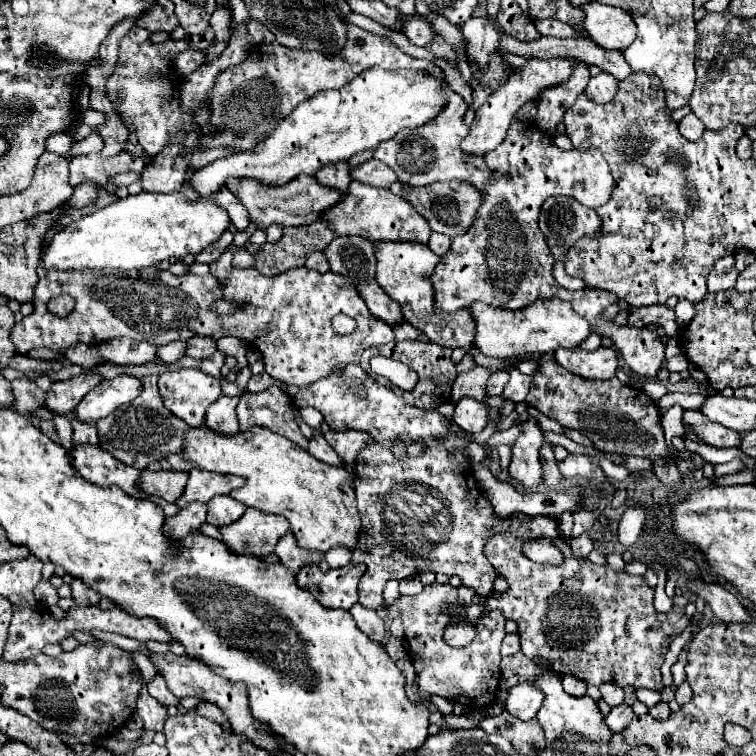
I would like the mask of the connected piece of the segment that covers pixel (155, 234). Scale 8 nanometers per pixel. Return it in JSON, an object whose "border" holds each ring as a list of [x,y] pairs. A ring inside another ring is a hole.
{"border":[[[141,192],[115,200],[109,206],[71,222],[53,236],[53,242],[43,246],[41,266],[47,270],[141,270],[159,260],[179,260],[187,254],[197,254],[213,244],[231,224],[227,212],[211,200],[191,202],[179,192],[155,194]]]}

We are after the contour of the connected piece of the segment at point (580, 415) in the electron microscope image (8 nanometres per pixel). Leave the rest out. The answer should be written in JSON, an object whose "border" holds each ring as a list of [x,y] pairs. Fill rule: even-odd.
{"border":[[[545,354],[539,358],[539,370],[533,376],[527,402],[547,418],[553,418],[565,428],[573,428],[587,436],[597,450],[619,456],[641,456],[651,460],[653,472],[667,486],[677,484],[681,480],[681,472],[677,470],[677,464],[671,458],[669,446],[663,436],[659,410],[643,390],[625,386],[617,378],[585,380],[559,366],[553,354]]]}

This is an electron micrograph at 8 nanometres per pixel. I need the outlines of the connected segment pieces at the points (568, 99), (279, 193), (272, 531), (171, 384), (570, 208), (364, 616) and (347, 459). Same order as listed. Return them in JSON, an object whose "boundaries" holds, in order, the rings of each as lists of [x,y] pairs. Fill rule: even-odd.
{"boundaries":[[[[573,58],[571,62],[575,68],[573,68],[573,74],[569,76],[569,80],[559,86],[545,88],[541,92],[541,102],[537,104],[539,112],[537,112],[535,124],[551,134],[555,132],[557,124],[563,120],[563,114],[567,112],[567,108],[571,108],[571,104],[575,104],[577,96],[587,88],[587,82],[591,78],[587,62],[577,60],[577,58]]],[[[297,176],[291,180],[291,184],[283,184],[279,188],[267,188],[265,184],[259,184],[257,180],[247,180],[247,178],[231,178],[227,180],[225,188],[235,194],[241,204],[249,212],[249,220],[257,228],[269,228],[271,224],[277,226],[303,226],[311,224],[313,220],[319,218],[319,214],[331,206],[335,206],[341,200],[341,194],[335,192],[333,188],[319,186],[315,176]]],[[[247,508],[247,512],[239,520],[219,528],[229,548],[239,554],[253,554],[259,558],[271,554],[275,550],[275,544],[287,530],[287,518],[265,514],[255,508]]],[[[175,370],[159,376],[159,394],[167,410],[189,426],[201,426],[205,410],[221,396],[219,380],[201,370]]],[[[549,198],[539,214],[539,228],[545,234],[551,256],[565,262],[569,250],[579,238],[595,238],[601,232],[601,218],[595,210],[579,204],[573,198]]],[[[357,602],[349,612],[355,618],[355,622],[357,622],[361,632],[365,632],[375,642],[383,640],[383,636],[385,636],[385,622],[381,620],[381,616],[377,616],[375,610],[367,610],[367,608],[363,608]]],[[[345,430],[345,432],[328,431],[324,434],[324,437],[333,446],[334,450],[337,450],[343,464],[353,464],[355,456],[363,448],[363,444],[367,444],[371,440],[367,434],[357,432],[357,430]]]]}

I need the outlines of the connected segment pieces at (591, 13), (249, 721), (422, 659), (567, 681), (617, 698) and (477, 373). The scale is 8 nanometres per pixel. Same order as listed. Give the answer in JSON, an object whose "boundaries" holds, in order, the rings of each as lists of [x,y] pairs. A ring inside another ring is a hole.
{"boundaries":[[[[589,2],[585,6],[585,14],[585,32],[601,48],[615,48],[623,52],[637,36],[633,18],[617,6]]],[[[171,652],[167,654],[149,654],[149,660],[153,662],[153,666],[157,668],[157,672],[165,678],[167,688],[177,696],[177,698],[185,698],[185,696],[197,696],[201,700],[213,702],[219,708],[223,708],[223,712],[227,714],[233,732],[245,734],[255,746],[265,748],[267,752],[279,752],[279,738],[275,738],[275,734],[271,732],[271,728],[267,724],[259,724],[251,712],[249,712],[249,704],[247,704],[247,692],[243,688],[243,684],[231,684],[229,680],[223,680],[219,676],[215,676],[203,662],[193,660],[189,656],[175,656]]],[[[433,582],[417,596],[401,596],[395,600],[399,618],[405,626],[405,640],[415,672],[419,674],[419,694],[443,696],[465,708],[475,708],[481,694],[495,694],[499,688],[501,662],[501,634],[505,634],[505,616],[501,610],[487,612],[485,598],[473,588]],[[465,620],[475,626],[477,636],[463,648],[453,648],[443,640],[447,626]]],[[[563,674],[561,676],[561,680],[563,680],[563,688],[571,694],[571,696],[585,696],[585,682],[583,680],[579,680],[577,676],[573,676],[573,674]]],[[[605,682],[599,686],[599,692],[601,692],[601,698],[609,704],[609,706],[619,706],[623,702],[623,688],[617,686],[617,684],[611,684],[611,682]]],[[[475,366],[473,370],[459,374],[455,378],[453,390],[451,390],[451,404],[455,404],[463,396],[471,396],[475,400],[485,400],[485,384],[489,380],[491,372],[485,366]]]]}

